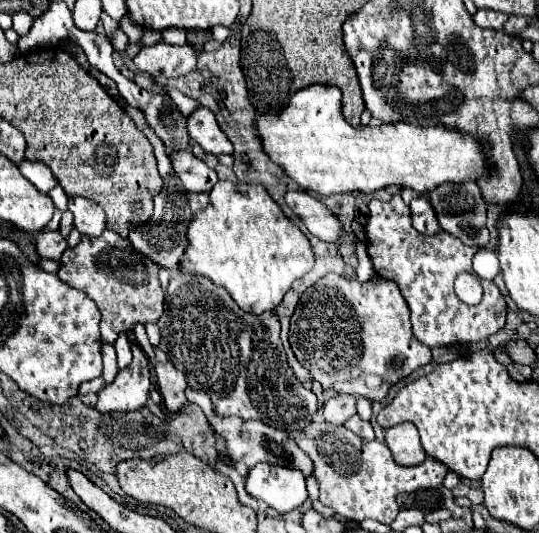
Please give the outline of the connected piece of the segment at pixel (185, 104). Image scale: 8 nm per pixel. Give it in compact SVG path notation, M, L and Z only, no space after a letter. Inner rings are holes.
M167 87L167 93L171 95L173 103L181 109L183 115L189 115L189 111L195 111L195 109L199 107L199 103L193 103L193 99L189 99L187 95L183 95L181 91L177 91L177 89L173 89L173 87Z

